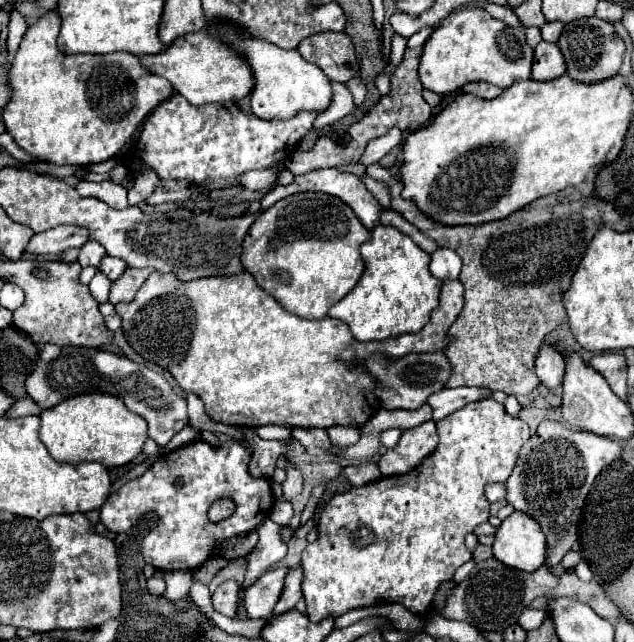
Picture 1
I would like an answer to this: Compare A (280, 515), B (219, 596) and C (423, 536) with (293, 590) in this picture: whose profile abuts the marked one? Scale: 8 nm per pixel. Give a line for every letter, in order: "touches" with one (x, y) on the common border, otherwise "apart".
A: apart
B: apart
C: touches (301, 580)

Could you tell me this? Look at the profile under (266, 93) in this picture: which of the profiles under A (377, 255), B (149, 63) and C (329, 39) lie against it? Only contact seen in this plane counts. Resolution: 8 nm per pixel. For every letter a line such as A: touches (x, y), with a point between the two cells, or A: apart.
A: apart
B: touches (237, 53)
C: touches (313, 63)

